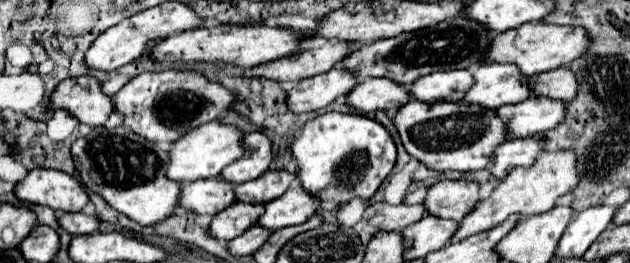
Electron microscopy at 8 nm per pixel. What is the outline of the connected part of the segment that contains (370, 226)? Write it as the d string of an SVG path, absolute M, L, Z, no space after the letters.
M374 202L366 208L362 220L354 226L356 234L364 244L368 244L378 232L400 232L402 228L424 218L424 206L408 206L398 204L392 206L388 202Z

